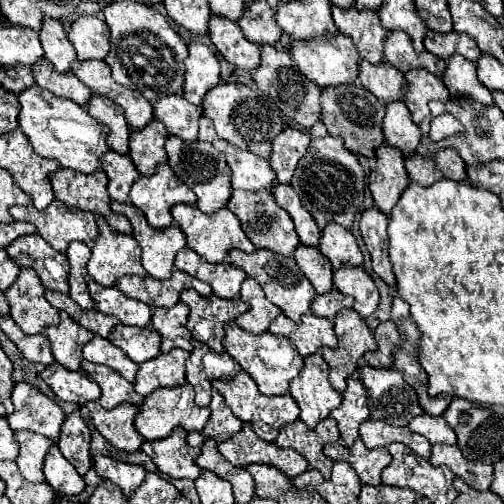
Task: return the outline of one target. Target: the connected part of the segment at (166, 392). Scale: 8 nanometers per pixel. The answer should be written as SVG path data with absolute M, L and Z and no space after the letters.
M180 385L172 389L158 389L152 395L146 397L146 401L140 405L140 413L136 415L136 431L148 439L162 439L168 433L172 433L174 427L184 427L186 431L202 431L210 419L210 409L208 407L198 407L194 403L194 391L192 385Z

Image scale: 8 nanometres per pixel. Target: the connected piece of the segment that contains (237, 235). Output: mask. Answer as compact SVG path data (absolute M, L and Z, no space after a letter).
M174 205L172 207L172 217L180 225L180 229L184 231L188 247L194 249L208 263L224 261L230 249L242 249L246 253L254 253L256 251L252 241L244 235L238 217L232 211L228 211L228 209L222 209L222 211L216 211L216 213L208 215L208 213L202 213L198 207L192 207L192 205Z

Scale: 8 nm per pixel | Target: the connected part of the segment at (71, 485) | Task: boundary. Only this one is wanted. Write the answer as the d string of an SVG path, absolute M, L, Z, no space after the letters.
M56 445L48 451L46 463L44 463L44 477L56 493L64 493L68 497L80 495L86 489L84 477L76 471L76 467L72 467L72 463L64 459L64 455Z

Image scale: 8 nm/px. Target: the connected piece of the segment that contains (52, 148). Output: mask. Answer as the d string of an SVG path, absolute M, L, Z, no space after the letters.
M40 85L24 89L18 95L18 99L20 99L18 125L40 157L56 159L60 161L62 167L84 175L100 169L100 159L110 149L106 143L106 129L96 119L92 119L84 107L80 107L70 99L56 97L50 91L42 89Z

